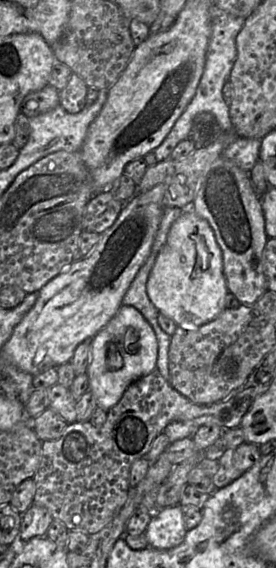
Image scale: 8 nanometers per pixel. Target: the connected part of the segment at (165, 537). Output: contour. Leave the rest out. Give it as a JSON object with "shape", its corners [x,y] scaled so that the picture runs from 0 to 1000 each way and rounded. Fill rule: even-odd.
{"shape":[[[656,889],[569,898],[525,935],[536,963],[612,968],[652,960],[674,944],[667,905]]]}

